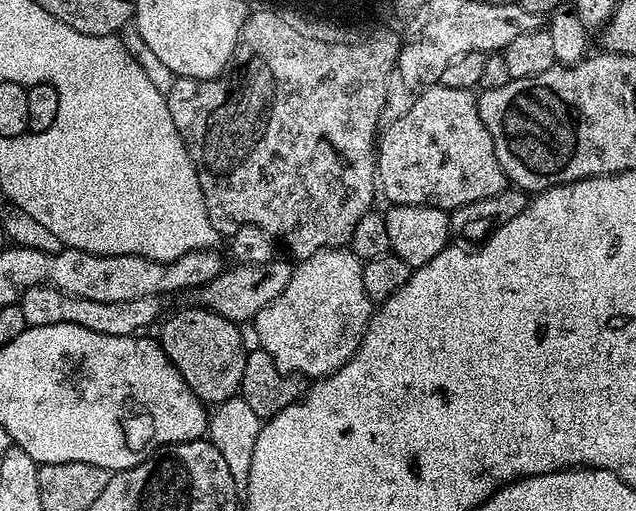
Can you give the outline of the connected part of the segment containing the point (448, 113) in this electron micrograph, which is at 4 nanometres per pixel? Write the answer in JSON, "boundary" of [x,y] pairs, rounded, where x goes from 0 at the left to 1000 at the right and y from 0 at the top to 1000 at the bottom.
{"boundary":[[[692,162],[670,174],[667,186],[648,202],[648,217],[642,217],[642,225],[629,225],[629,233],[612,239],[599,254],[591,297],[591,362],[613,401],[678,401],[687,409],[712,413],[744,393],[767,389],[799,362],[777,301],[774,264],[767,264],[767,249],[761,249],[761,233],[755,233],[752,192],[737,174],[698,170]]]}

